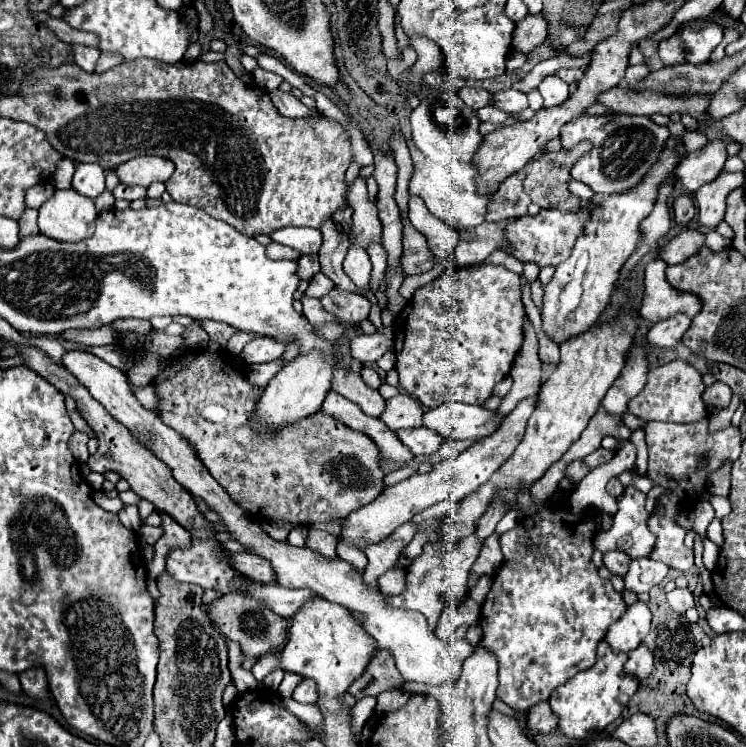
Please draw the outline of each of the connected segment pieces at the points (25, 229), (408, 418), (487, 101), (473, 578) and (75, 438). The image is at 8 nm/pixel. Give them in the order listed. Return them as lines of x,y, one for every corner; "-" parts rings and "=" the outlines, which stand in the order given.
26,209
26,213
22,215
22,221
18,221
20,225
20,237
28,237
28,235
36,235
38,233
38,225
36,225
36,209
=
396,395
386,399
386,409
380,419
390,429
410,429
422,425
422,405
410,395
=
466,87
460,91
460,99
472,107
472,109
480,109
480,107
486,107
486,105
494,105
494,93
482,89
482,87
=
494,533
494,535
490,535
490,537
484,541
484,549
480,551
476,563
472,565
470,579
468,579
468,585
466,585
466,593
464,593
464,597
458,597
456,601
452,601
452,607
460,605
460,603
466,599
468,591
476,585
476,581
478,581
482,575
490,575
490,577
492,577
492,575
500,569
502,553
500,553
500,543
498,543
498,539
500,539
500,535
=
74,431
74,435
72,435
70,441
68,441
70,451
72,451
74,457
76,457
78,461
82,461
82,463
88,459
88,447
86,447
86,443
88,443
88,435
82,433
82,431

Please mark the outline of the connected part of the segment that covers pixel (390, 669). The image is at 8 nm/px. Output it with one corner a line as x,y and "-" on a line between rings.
380,649
368,663
366,671
350,685
348,693
352,697
356,697
356,701
360,701
368,695
378,697
384,691
400,689
402,683
404,683
404,679
394,665
392,653
388,649

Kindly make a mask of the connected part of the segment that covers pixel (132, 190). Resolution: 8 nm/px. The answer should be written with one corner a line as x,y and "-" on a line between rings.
118,185
114,191
116,199
126,199
126,201
134,201
134,199
144,199
146,197
146,189
142,187
130,187
130,185

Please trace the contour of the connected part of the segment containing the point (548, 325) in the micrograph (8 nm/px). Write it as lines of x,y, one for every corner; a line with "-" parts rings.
668,137
658,161
636,187
628,189
626,193
614,193
604,199
594,199
590,217
584,223
582,235
576,239
570,257
556,265
550,283
544,287
542,331
556,345
562,345
564,341
592,329
600,313
610,303
610,295
614,291
614,283
620,275
620,269
624,267
626,259
634,253
640,241
642,219
650,215
658,199
660,185
674,181
674,169
684,159
684,153
678,151
678,143
684,145
682,137

